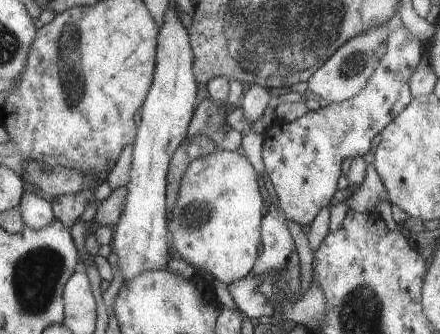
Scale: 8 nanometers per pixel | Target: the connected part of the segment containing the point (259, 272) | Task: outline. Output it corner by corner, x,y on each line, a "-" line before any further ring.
402,25
389,32
386,38
386,52
377,61
372,75
355,96
347,100
329,102
316,111
308,110
291,122
274,121
262,132
261,158
267,179
271,181
278,201
270,206
260,224
260,252
254,267
246,276
227,284
235,307
247,318
270,317
272,305
259,290
260,282
268,272
281,273
291,293
297,293
303,285
299,273
299,257
293,239
286,227
286,221
308,227
322,207
328,207
328,199
335,195
336,179
340,177
340,163
344,157
363,156
370,149
372,137
402,111
413,98
409,80
420,59
421,43

